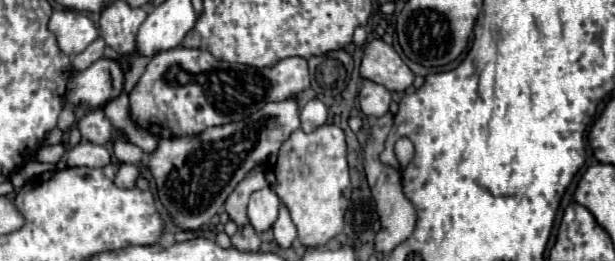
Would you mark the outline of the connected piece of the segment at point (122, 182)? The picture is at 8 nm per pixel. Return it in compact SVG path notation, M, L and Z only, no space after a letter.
M121 165L117 171L117 187L121 189L133 189L139 179L137 165Z

